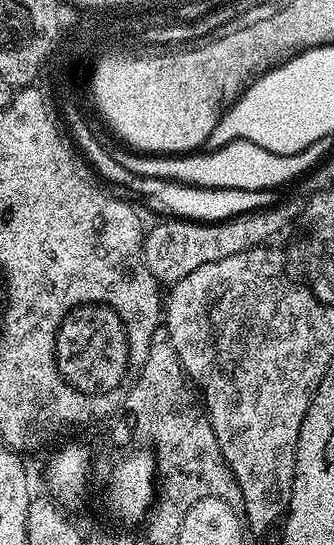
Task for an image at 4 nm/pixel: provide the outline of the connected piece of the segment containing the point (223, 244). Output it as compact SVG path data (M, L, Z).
M301 198L276 202L269 207L260 207L258 211L250 211L235 219L226 219L224 223L192 223L190 219L164 218L151 232L141 239L143 260L160 285L172 285L181 281L181 277L189 277L193 269L201 269L201 265L209 265L209 261L217 261L221 257L229 257L232 253L248 251L251 247L261 247L272 242L278 231L283 231L295 218L302 216L305 203Z

